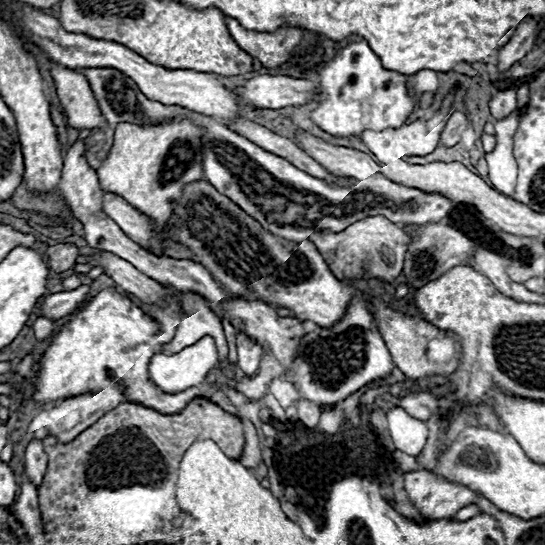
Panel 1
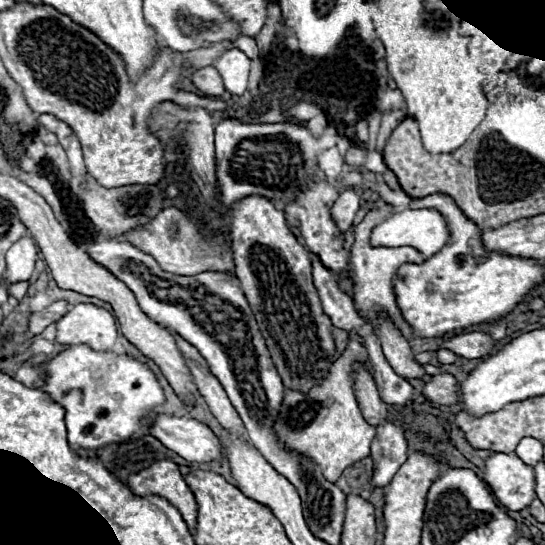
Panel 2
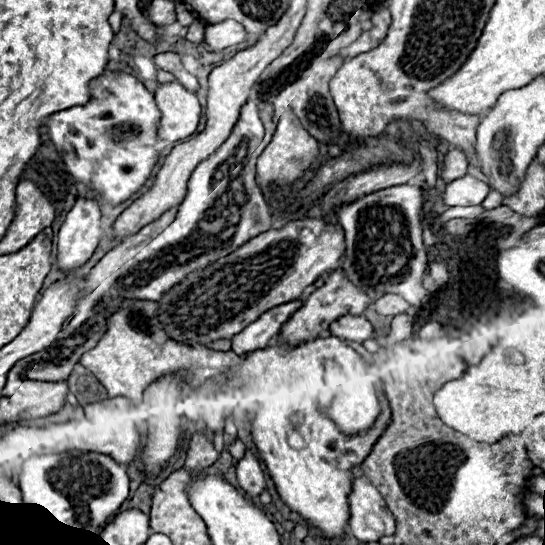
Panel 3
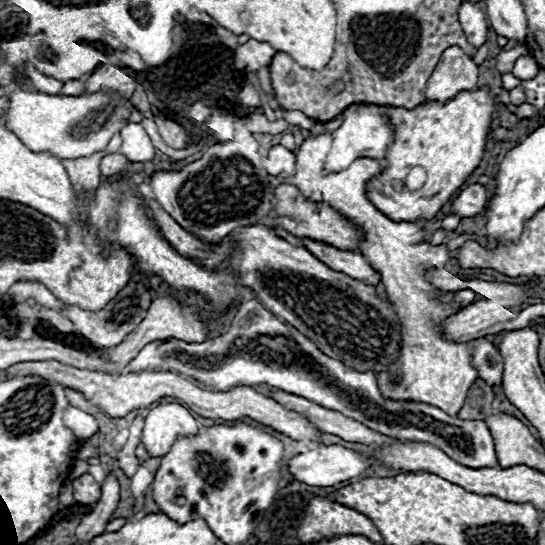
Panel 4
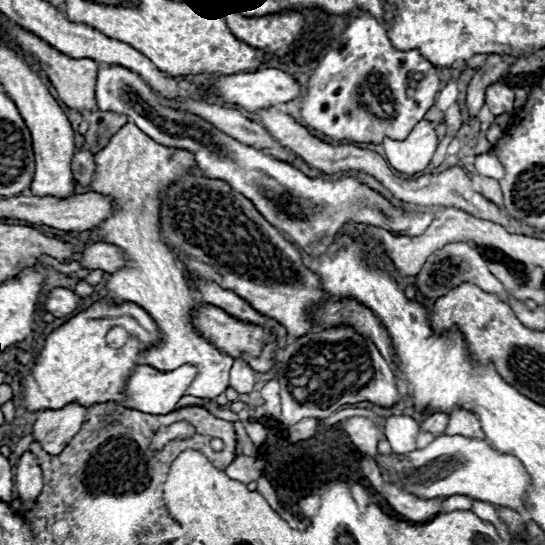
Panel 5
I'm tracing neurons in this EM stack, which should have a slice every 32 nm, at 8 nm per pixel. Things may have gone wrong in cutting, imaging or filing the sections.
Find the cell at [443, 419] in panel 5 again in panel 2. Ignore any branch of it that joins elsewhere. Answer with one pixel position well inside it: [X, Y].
[206, 78]

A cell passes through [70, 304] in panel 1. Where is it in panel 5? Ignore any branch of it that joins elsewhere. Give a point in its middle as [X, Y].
[59, 301]

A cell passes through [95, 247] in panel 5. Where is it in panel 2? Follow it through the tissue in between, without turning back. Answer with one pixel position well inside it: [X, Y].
[400, 356]

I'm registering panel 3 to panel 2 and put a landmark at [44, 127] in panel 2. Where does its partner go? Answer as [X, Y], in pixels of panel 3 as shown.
[376, 14]

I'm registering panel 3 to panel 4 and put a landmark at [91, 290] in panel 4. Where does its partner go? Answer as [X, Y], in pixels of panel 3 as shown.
[352, 87]

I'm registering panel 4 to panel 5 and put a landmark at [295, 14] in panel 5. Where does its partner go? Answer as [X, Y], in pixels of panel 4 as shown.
[309, 542]

